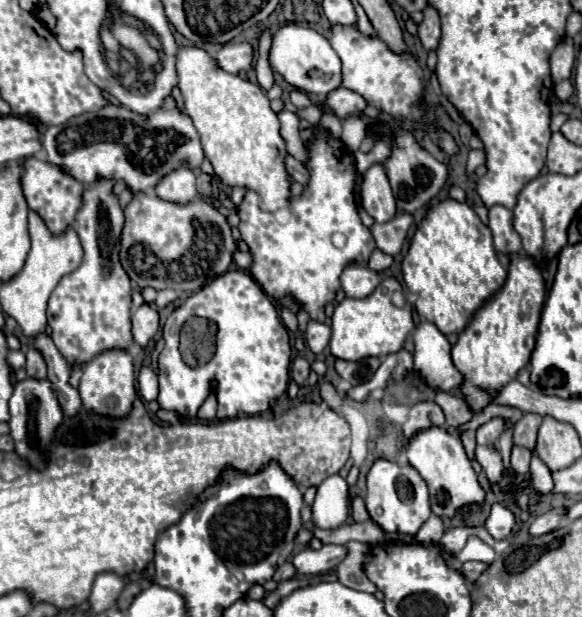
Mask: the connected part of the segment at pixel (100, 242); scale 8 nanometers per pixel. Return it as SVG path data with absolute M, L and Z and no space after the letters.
M98 179L86 187L76 213L76 231L84 247L84 261L76 271L64 275L48 301L52 341L70 365L82 365L108 347L128 349L132 345L130 279L118 261L122 225L124 213L114 193L114 181Z

